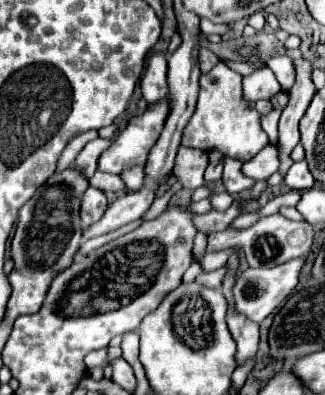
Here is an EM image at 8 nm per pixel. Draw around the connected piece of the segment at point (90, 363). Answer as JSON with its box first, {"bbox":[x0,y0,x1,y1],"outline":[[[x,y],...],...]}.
{"bbox":[85,347,109,367],"outline":[[[107,347],[91,351],[91,353],[85,357],[85,365],[87,365],[87,367],[107,367],[107,365],[109,365],[109,361],[107,361]]]}

